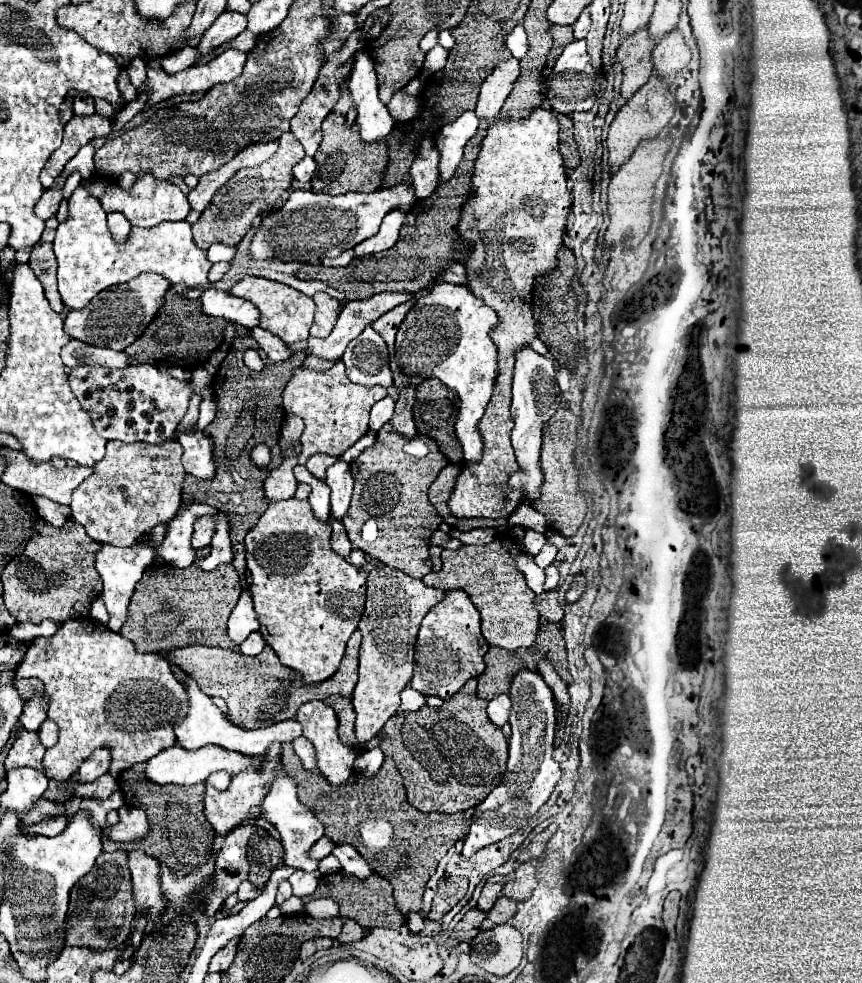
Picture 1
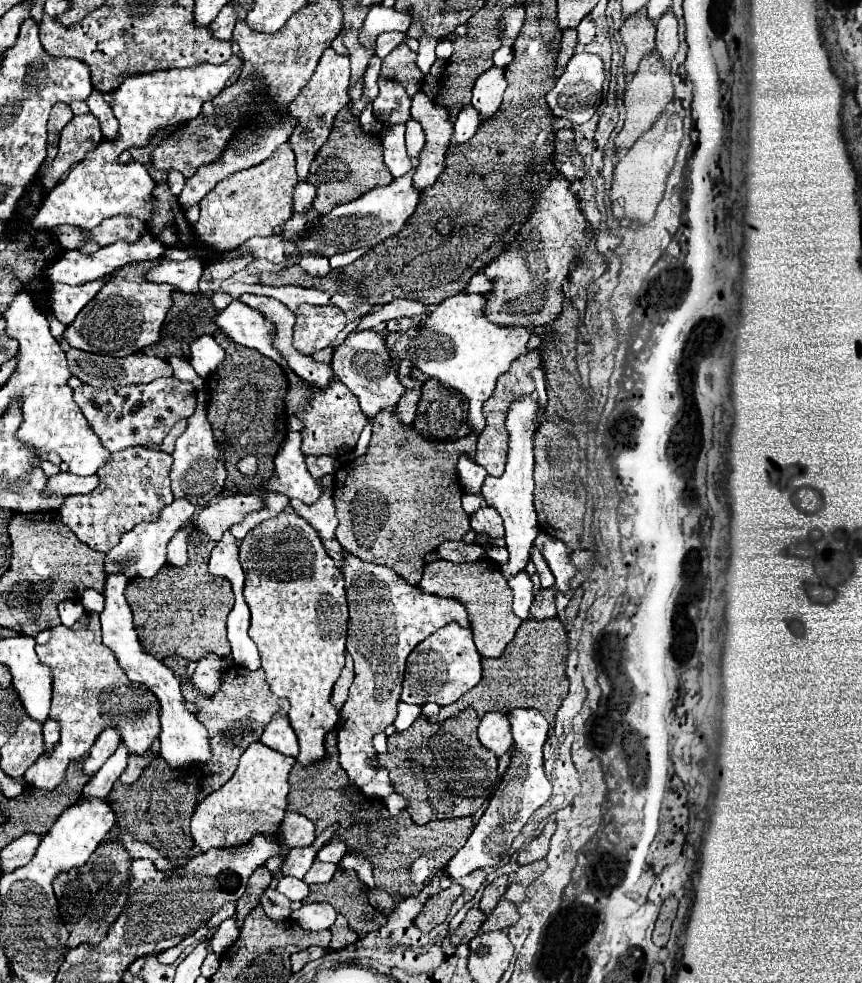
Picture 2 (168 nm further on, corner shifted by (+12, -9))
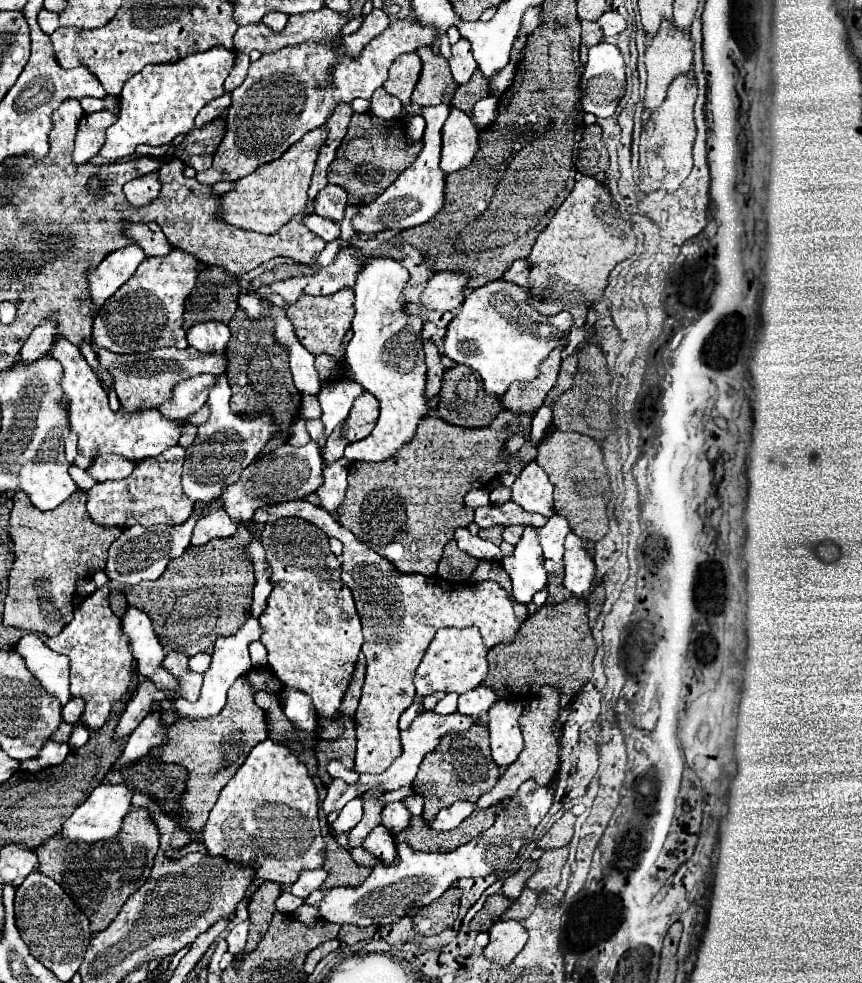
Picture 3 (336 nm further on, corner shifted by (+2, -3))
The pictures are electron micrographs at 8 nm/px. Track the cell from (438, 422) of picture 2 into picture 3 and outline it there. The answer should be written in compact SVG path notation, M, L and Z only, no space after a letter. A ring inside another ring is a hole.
M454 365L446 369L444 379L442 379L442 391L440 391L440 401L436 407L436 415L444 419L446 423L452 425L462 425L462 427L488 427L492 419L504 409L502 399L498 395L490 395L484 391L480 375L466 367L466 365Z

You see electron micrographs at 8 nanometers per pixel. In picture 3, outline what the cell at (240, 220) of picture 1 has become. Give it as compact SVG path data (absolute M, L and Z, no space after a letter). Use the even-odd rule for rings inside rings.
M318 127L314 131L308 131L306 137L302 137L282 159L276 159L274 163L266 163L266 167L258 167L248 177L238 179L234 185L234 191L222 195L222 219L234 227L258 231L258 233L274 233L278 227L288 223L294 215L302 213L306 209L308 199L308 187L314 171L314 163L318 159L318 151L324 145L328 137L326 127Z

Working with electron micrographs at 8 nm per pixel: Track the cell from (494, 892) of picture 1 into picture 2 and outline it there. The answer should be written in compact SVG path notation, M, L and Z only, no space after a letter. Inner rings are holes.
M502 875L502 877L496 877L482 893L482 899L480 899L480 911L484 911L484 915L490 915L492 909L496 907L496 903L502 899L504 891L508 889L508 877Z

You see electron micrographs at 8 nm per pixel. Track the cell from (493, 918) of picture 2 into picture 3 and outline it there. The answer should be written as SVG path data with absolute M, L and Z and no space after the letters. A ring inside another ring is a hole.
M524 887L524 889L522 889L522 895L502 913L502 921L508 921L508 919L524 921L524 919L528 919L530 913L534 911L536 899L538 899L538 891Z

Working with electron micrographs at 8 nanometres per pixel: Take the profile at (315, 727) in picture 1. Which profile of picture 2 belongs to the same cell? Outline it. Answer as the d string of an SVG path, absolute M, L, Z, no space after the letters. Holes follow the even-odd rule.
M280 511L276 517L262 521L240 541L240 563L246 573L244 599L252 611L250 637L256 643L262 659L262 669L266 671L266 681L270 691L282 699L290 701L288 719L298 737L300 753L296 761L306 767L314 763L324 763L330 759L324 737L334 729L338 721L338 711L330 705L330 693L340 669L344 667L344 643L348 627L348 605L344 575L336 561L326 553L318 533L294 511Z

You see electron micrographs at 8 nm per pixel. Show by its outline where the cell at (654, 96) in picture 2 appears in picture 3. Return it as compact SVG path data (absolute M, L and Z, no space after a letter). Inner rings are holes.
M664 19L658 33L652 37L648 49L646 49L646 69L648 69L648 87L646 87L646 101L644 107L648 111L654 111L654 107L658 107L662 103L662 99L666 97L666 89L668 85L674 81L676 75L680 73L688 73L690 65L692 65L692 39L688 31L678 29L672 21Z

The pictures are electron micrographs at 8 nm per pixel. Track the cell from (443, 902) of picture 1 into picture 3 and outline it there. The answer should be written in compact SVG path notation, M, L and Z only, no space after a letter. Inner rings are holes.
M450 887L440 899L430 903L428 907L420 909L414 917L414 931L420 935L438 935L444 929L452 927L458 917L458 903L462 897L460 887Z

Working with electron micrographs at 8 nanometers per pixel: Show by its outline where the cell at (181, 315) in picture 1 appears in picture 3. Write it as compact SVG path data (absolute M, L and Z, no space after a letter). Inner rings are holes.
M206 267L200 271L196 287L192 289L186 313L184 313L184 331L188 331L198 321L218 319L230 323L238 307L238 277L226 273L222 267Z

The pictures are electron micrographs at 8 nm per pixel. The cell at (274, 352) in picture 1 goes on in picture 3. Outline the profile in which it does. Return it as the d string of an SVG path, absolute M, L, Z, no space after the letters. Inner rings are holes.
M362 393L356 401L354 401L354 407L346 419L346 429L342 431L342 435L354 443L354 441L360 441L364 437L368 437L376 425L376 419L378 419L378 413L380 413L380 403L374 395L370 393Z

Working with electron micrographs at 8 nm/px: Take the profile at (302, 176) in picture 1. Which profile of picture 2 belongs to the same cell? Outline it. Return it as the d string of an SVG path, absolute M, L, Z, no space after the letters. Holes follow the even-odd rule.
M298 181L296 187L294 187L294 209L296 211L302 211L302 209L310 207L314 195L316 195L316 189L310 183Z

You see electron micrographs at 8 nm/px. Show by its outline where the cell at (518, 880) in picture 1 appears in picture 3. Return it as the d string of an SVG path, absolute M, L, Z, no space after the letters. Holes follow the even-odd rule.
M568 847L544 851L544 855L538 859L538 871L528 879L528 887L534 891L544 891L558 885L560 871L566 859L568 859Z

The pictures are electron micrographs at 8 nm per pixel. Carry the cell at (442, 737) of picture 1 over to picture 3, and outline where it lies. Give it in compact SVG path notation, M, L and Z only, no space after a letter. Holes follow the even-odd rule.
M478 723L470 729L472 731L466 731L466 733L462 731L458 735L444 735L438 749L434 749L434 753L430 753L420 763L412 789L414 789L414 793L422 795L422 799L424 799L422 815L428 821L432 821L440 809L450 807L454 801L464 799L464 801L476 803L480 799L480 795L484 795L486 791L490 791L490 787L494 787L494 783L498 783L500 769L496 767L496 763L492 761L492 755L490 755L488 727Z

